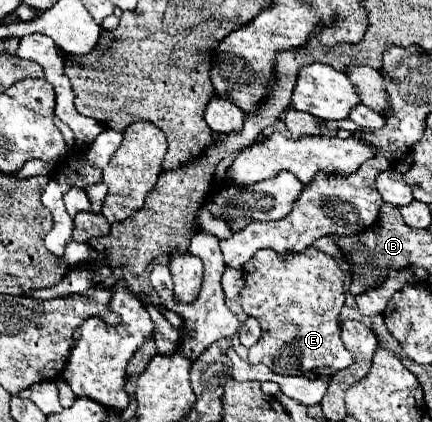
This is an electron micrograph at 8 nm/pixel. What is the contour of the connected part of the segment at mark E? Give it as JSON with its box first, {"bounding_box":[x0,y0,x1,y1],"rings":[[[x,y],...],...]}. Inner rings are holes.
{"bounding_box":[239,247,353,375],"rings":[[[307,247],[299,253],[293,253],[291,257],[283,257],[273,249],[259,249],[243,265],[243,279],[245,287],[239,293],[239,303],[247,315],[255,317],[261,323],[263,329],[261,339],[249,349],[249,363],[263,363],[279,375],[305,375],[307,371],[323,365],[345,369],[353,363],[351,353],[345,349],[341,341],[339,313],[345,303],[345,275],[339,269],[335,257],[315,247]]]}

